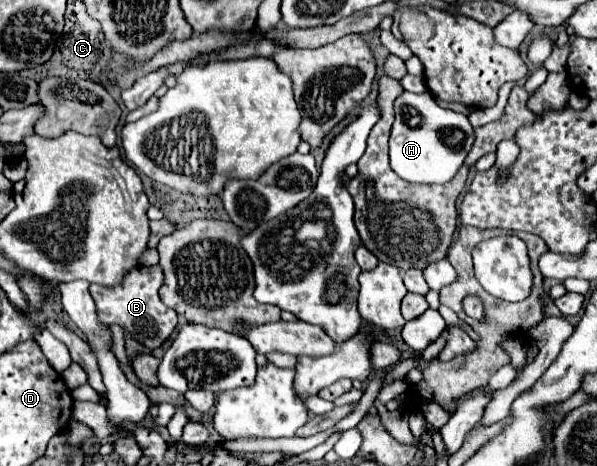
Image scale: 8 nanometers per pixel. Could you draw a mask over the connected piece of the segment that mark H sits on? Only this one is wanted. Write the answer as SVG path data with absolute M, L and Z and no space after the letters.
M403 91L395 99L395 123L393 123L393 131L391 131L391 139L389 139L389 157L391 157L391 169L401 179L411 181L411 183L447 183L447 181L451 181L453 175L465 163L465 157L471 151L473 141L475 141L475 133L473 133L473 127L471 127L467 115L461 115L461 113L455 113L449 109L441 109L429 93L417 95L417 93Z

